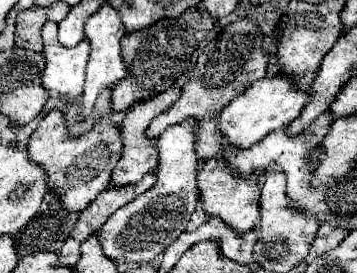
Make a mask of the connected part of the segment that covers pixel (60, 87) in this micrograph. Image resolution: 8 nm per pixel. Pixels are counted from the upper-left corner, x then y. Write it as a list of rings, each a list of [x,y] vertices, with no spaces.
[[[45,23],[43,29],[45,71],[43,87],[51,95],[61,95],[67,101],[77,101],[83,93],[85,65],[89,57],[89,43],[81,41],[77,47],[63,47],[57,41],[57,23]]]

